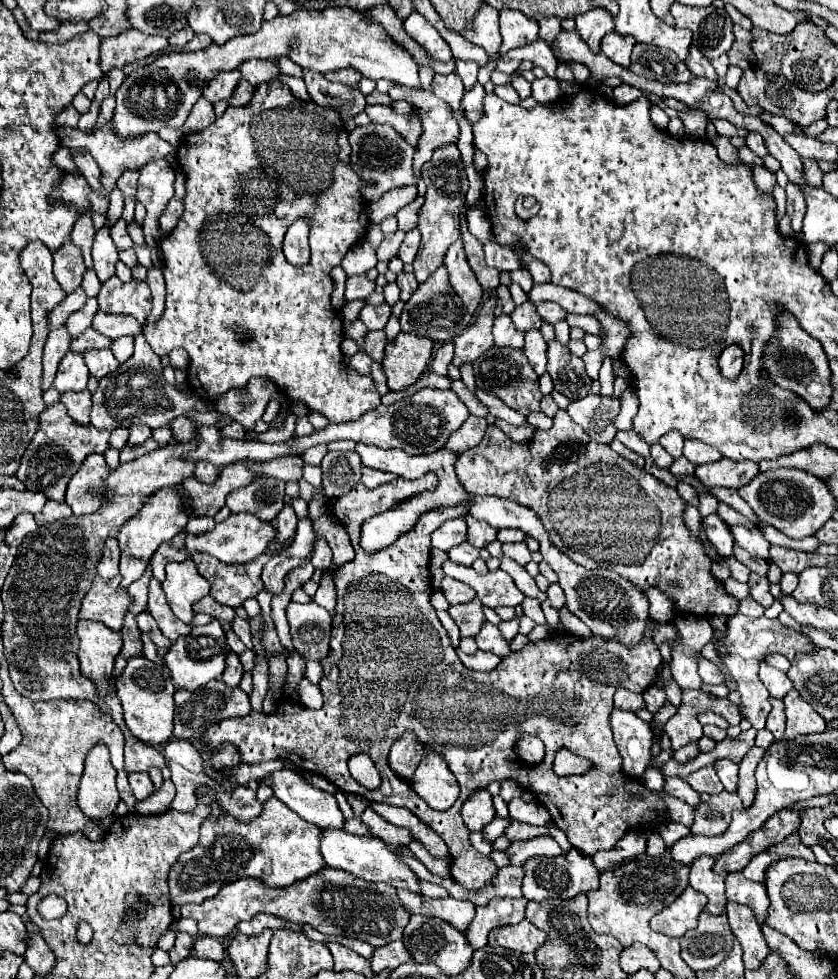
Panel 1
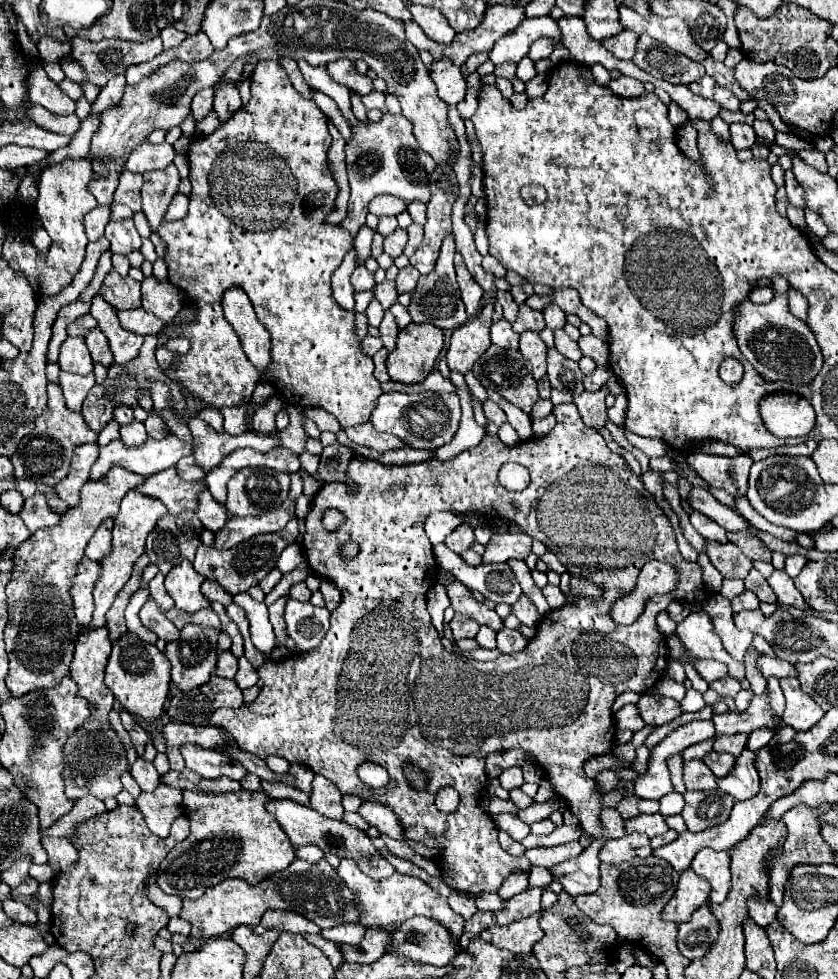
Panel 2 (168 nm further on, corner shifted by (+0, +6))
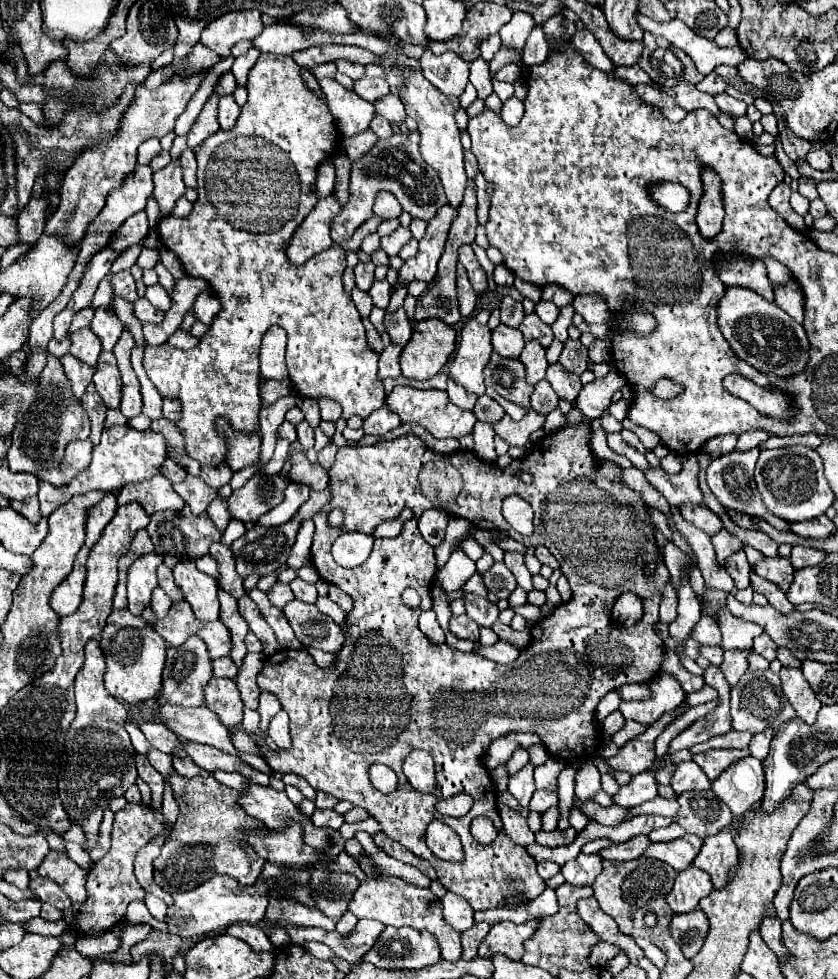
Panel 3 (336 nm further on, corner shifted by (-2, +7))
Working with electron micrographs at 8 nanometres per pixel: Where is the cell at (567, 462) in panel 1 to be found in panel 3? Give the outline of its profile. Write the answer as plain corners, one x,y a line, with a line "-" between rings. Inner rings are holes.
584,419
584,421
580,421
580,423
566,423
566,425
564,425
562,429
558,429
556,433
548,433
542,441
538,441
538,445
536,445
534,449
530,449
530,453
528,453
524,459
512,459
512,463
510,463
508,467
504,467
504,469
498,467
496,463
484,463
474,451
458,451
458,453
452,453
452,455
444,455
444,457
442,457
442,459
448,461
454,469
460,471
462,481
464,481
462,491
460,491
458,497
454,499
454,507
446,505
446,511
448,511
448,513
452,513
452,515
456,515
456,517
466,517
466,519
468,519
474,527
478,527
478,529
486,529
486,531
504,531
504,533
508,533
512,539
524,543
526,547
528,547
528,545
532,545
532,547
544,545
544,547
556,557
556,561
560,563
562,573
564,573
564,575
568,577
568,581
570,581
572,599
570,599
568,603
562,603
560,607
556,607
548,617
540,619
536,625
532,625
532,629
530,629
530,633
532,633
532,643
518,655
518,659
516,659
514,663
500,665
500,663
492,663
492,661
488,661
488,659
484,659
484,657
480,657
480,655
476,655
476,653
462,653
462,651
454,651
454,649
448,647
448,645
434,645
434,643
430,643
428,637
418,629
418,615
420,615
422,611
426,611
426,609
432,607
430,589
432,589
432,585
434,585
436,571
438,571
438,569
436,569
434,548
426,543
422,535
418,533
418,517
420,517
426,509
444,507
444,505
438,505
438,503
450,503
450,479
448,479
448,475
420,475
422,467
430,461
430,459
428,459
428,449
424,447
424,443
422,443
418,437
406,435
406,437
398,437
398,439
394,439
394,441
376,443
376,445
372,445
372,447
342,447
342,449
338,449
338,455
336,455
338,459
336,459
334,465
332,465
330,483
328,483
332,501
328,501
328,503
322,507
322,511
316,513
316,515
312,517
314,523
316,523
316,533
314,533
314,541
312,541
312,563
314,563
318,575
320,575
324,581
328,581
328,583
340,587
340,589
342,589
344,593
348,593
348,595
352,597
352,601
354,601
354,609
346,615
346,623
342,625
342,631
344,631
344,647
340,649
340,653
336,653
334,667
320,669
320,667
316,665
316,661
312,659
312,655
308,655
306,649
294,649
294,651
280,649
280,651
276,651
274,655
270,655
270,657
266,659
266,663
264,663
264,667
262,667
262,671
260,671
260,675
258,675
258,687
260,687
260,689
266,689
266,691
274,691
274,695
278,697
282,709
288,713
288,717
290,717
290,737
292,737
292,747
290,747
290,749
280,749
278,753
264,753
262,757
266,759
266,763
268,763
274,771
280,771
280,773
298,773
298,775
302,775
314,789
324,791
324,793
330,793
330,795
334,795
336,799
346,799
346,801
350,801
352,805
366,809
374,819
380,821
382,831
384,831
390,839
398,841
400,845
404,845
404,847
406,847
408,851
412,851
414,855
418,855
418,857
422,857
422,859
428,859
428,861
432,863
432,867
436,869
436,873
438,873
438,881
440,881
450,893
456,893
456,895
468,899
468,903
470,903
476,911
490,909
490,907
502,907
502,905
504,905
504,899
506,899
508,895
518,895
518,893
524,893
528,899
536,899
536,897
542,895
544,889
546,889
544,879
540,879
540,875
536,873
536,861
526,853
524,847
514,845
502,831
500,831
500,837
496,837
496,841
492,841
492,843
488,843
488,845
478,843
478,841
472,837
472,833
470,833
470,823
472,823
474,817
488,817
488,819
494,823
496,829
502,829
502,821
500,821
500,815
498,815
498,809
496,809
496,787
494,787
494,781
492,781
492,777
490,777
490,773
488,773
488,769
484,767
484,761
482,761
484,755
486,755
488,745
490,745
492,741
496,741
496,739
508,735
508,733
514,733
514,731
528,731
528,733
534,733
534,735
540,737
540,743
544,745
544,749
546,749
552,757
566,759
566,763
572,763
572,761
586,761
586,759
594,757
596,749
600,749
600,739
604,739
602,729
596,725
596,707
598,707
600,699
602,699
606,693
616,691
616,689
620,689
620,687
624,687
624,685
630,685
630,683
648,683
648,681
652,681
652,679
660,673
660,663
662,663
662,659
664,659
664,643
662,643
662,639
656,635
654,625
658,623
658,607
660,607
660,601
662,601
664,587
666,587
666,583
670,581
670,575
668,575
668,569
666,569
666,565
664,565
660,547
658,547
658,543
656,543
656,535
654,535
656,529
654,529
654,523
652,523
652,517
650,517
650,509
648,509
648,505
644,503
644,499
642,499
636,491
632,491
628,485
622,483
622,477
620,477
620,475
622,475
622,469
620,469
620,467
616,467
614,463
608,463
608,461
600,461
600,459
596,459
596,455
592,455
592,447
588,447
588,439
590,439
590,421
-
520,469
526,469
526,471
530,471
530,473
534,475
534,481
532,481
530,485
524,485
524,483
514,481
514,473
520,471
-
508,495
520,495
520,497
524,497
524,499
532,505
532,509
534,509
534,535
532,535
532,537
522,537
520,533
512,531
512,527
508,527
508,521
502,517
502,501
504,501
504,497
508,497
-
334,507
342,507
344,513
346,513
346,519
344,519
344,527
342,527
342,529
332,529
332,527
326,523
326,515
328,515
328,511
334,509
-
404,509
410,509
410,511
412,511
412,519
404,521
402,533
400,533
398,537
394,537
394,539
376,539
370,557
368,557
360,567
342,569
340,565
334,563
334,559
332,559
332,555
330,555
330,547
332,547
334,539
338,537
338,533
360,531
360,533
372,535
374,529
380,525
380,521
394,521
394,519
400,517
400,511
404,511
-
646,561
658,561
658,563
656,563
658,569
656,569
656,575
654,575
654,577
646,577
646,573
644,573
-
406,587
412,587
412,589
416,589
416,591
420,593
422,605
420,605
418,609
408,609
408,607
402,603
402,597
400,597
400,595
402,595
402,591
404,591
-
626,591
644,593
644,619
642,619
640,623
636,623
634,627
622,629
622,627
618,627
618,623
612,621
610,609
612,609
614,601
618,599
618,595
620,595
620,593
626,593
-
450,691
460,691
460,693
470,693
470,691
474,691
474,695
452,695
-
412,749
424,749
424,751
428,751
428,753
434,757
434,763
436,763
436,781
438,781
438,787
440,787
440,791
442,791
442,797
452,797
452,795
456,795
456,793
468,793
468,795
472,795
472,799
474,799
474,805
472,805
472,809
468,811
468,815
464,815
464,817
460,817
460,819
444,821
446,825
450,825
450,827
458,833
458,837
460,837
460,841
462,841
464,859
462,859
460,863
452,863
452,861
438,859
438,857
426,847
426,827
428,827
428,823
434,821
434,819
442,819
442,817
438,815
438,811
436,811
436,807
434,807
434,805
438,803
438,797
434,797
434,795
422,795
422,793
414,791
414,789
410,787
408,779
406,779
404,773
402,773
402,761
404,761
404,757
406,757
-
374,763
384,763
384,765
388,765
388,767
398,775
400,781
398,781
398,789
396,789
394,793
382,794
373,787
366,773
368,773
368,767
374,765

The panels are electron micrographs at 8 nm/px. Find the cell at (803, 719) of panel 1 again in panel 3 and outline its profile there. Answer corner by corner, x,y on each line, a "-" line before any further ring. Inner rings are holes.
782,667
780,679
782,679
782,691
788,697
790,705
794,707
798,719
802,719
804,723
812,725
816,721
816,713
820,711
822,703
816,699
816,695
810,689
808,681
802,677
802,671
800,669
790,669
790,667

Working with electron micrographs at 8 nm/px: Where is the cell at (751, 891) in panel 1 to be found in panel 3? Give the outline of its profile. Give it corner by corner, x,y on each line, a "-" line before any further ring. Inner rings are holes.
768,917
768,919
764,919
764,923
760,925
760,935
762,935
762,939
766,941
766,945
768,945
778,957
788,955
786,947
780,943
780,919
778,919
778,917

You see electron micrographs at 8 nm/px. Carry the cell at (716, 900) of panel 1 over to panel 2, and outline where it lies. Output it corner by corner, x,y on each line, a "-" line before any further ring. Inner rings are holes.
702,848
694,860
692,870
706,878
712,884
710,900
712,902
724,902
730,892
730,854
728,852
716,852
712,848

